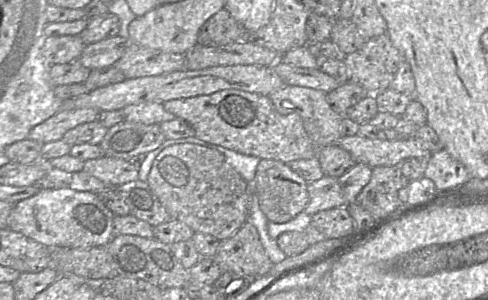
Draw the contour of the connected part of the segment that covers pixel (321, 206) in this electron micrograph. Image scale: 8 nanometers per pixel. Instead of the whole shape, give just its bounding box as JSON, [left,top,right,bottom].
[304,176,346,216]

